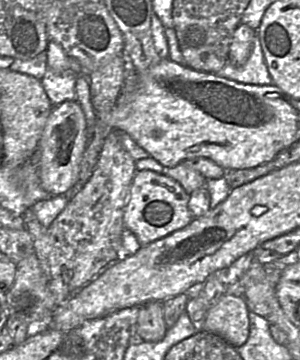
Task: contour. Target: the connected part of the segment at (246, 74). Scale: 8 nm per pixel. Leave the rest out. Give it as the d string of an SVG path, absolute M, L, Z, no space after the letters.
M257 35L253 40L251 52L245 64L241 66L235 66L230 61L228 61L225 66L215 74L220 77L231 79L244 84L273 84Z

